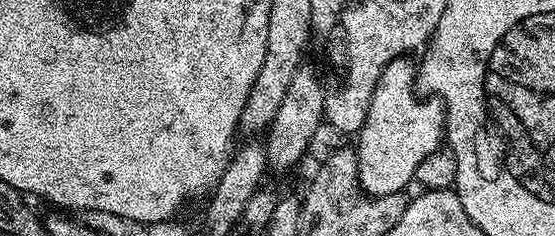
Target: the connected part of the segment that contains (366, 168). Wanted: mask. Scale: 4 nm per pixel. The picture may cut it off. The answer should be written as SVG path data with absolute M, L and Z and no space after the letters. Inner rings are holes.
M410 57L392 61L384 73L380 73L380 81L376 81L376 90L372 93L372 105L368 105L368 117L364 117L362 130L357 132L356 150L359 161L359 181L361 190L368 195L387 195L397 191L405 192L406 186L414 183L416 165L428 157L428 153L438 150L444 143L446 112L442 104L434 97L420 97L416 90L416 63Z

